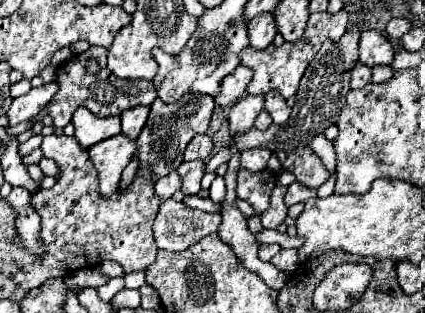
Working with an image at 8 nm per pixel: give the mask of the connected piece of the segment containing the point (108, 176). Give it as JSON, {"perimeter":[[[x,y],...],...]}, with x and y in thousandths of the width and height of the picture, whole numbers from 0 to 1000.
{"perimeter":[[[292,428],[264,435],[207,473],[207,498],[231,543],[235,620],[245,633],[259,633],[278,607],[282,556],[296,537],[296,524],[311,511],[315,479],[320,479],[315,447],[296,441]]]}

